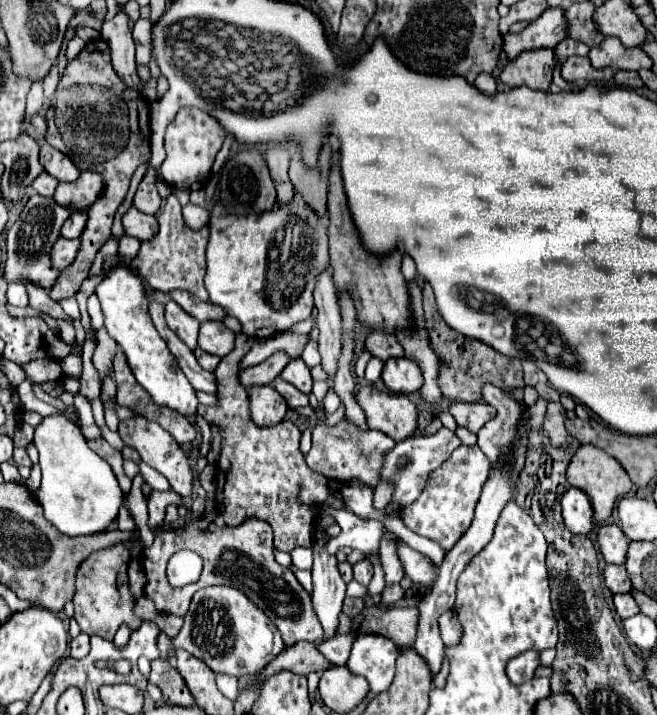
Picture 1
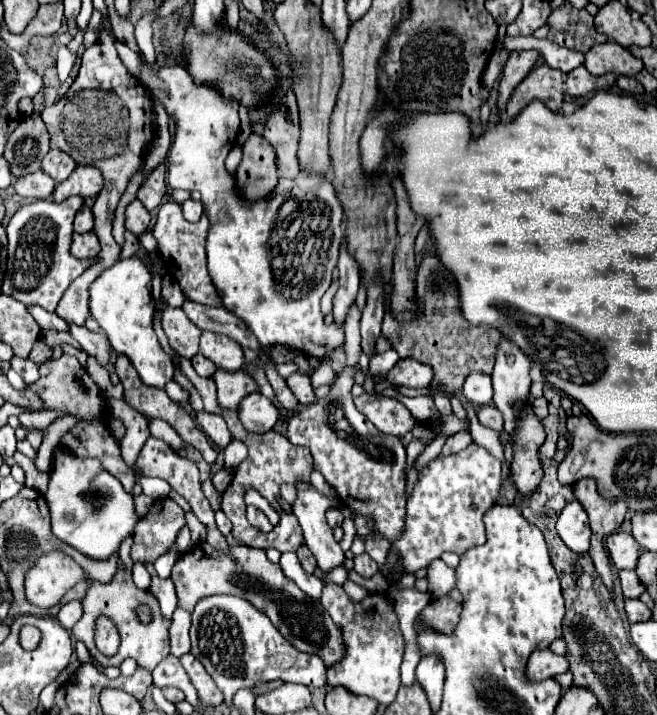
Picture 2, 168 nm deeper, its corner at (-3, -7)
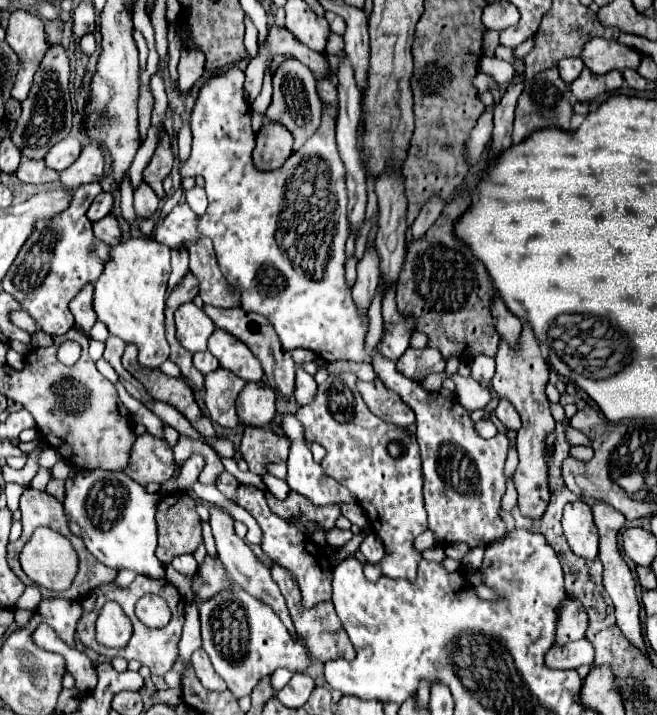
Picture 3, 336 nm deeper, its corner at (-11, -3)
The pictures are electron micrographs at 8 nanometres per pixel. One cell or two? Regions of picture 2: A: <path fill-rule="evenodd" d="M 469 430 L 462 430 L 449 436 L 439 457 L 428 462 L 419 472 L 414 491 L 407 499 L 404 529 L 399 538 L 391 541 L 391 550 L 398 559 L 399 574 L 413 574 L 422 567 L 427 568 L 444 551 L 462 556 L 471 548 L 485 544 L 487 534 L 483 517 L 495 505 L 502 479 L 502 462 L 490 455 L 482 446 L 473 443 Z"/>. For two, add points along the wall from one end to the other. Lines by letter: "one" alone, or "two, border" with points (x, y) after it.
A: two, border (472, 442), (460, 451), (439, 457)

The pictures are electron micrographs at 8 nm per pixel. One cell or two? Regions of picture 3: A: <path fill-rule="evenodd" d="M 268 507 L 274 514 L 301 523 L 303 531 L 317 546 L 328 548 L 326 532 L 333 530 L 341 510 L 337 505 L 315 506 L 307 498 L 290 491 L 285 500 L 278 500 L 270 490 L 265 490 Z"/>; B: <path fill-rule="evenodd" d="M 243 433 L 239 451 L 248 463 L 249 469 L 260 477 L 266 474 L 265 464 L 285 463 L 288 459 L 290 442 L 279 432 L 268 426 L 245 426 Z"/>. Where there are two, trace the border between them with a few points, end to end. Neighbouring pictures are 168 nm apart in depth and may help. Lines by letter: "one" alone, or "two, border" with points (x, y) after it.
A: one
B: one

